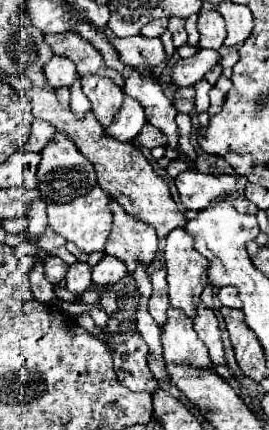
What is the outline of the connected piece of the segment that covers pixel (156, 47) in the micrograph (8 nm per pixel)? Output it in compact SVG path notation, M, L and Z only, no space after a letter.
M104 28L110 42L120 54L120 60L134 68L150 68L154 70L168 60L160 38L146 38L146 36L130 36L130 38L116 38L108 28Z

